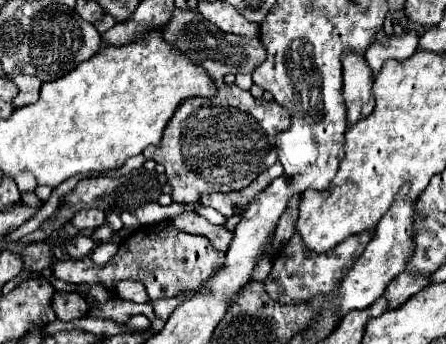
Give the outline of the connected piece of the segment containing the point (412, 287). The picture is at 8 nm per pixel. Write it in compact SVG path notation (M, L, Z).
M400 273L388 287L384 297L388 299L388 309L396 309L404 305L414 293L422 291L428 285L428 277L410 277L408 273Z

